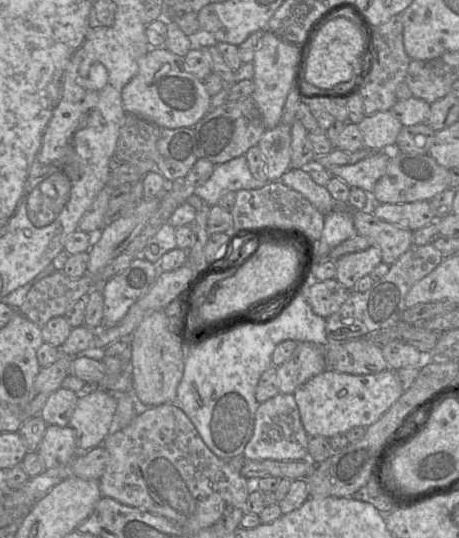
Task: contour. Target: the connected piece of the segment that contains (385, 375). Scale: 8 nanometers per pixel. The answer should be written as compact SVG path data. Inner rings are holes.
M330 368L310 378L294 392L302 425L309 437L331 438L353 427L375 423L402 395L395 371L387 368L378 373L352 375Z

